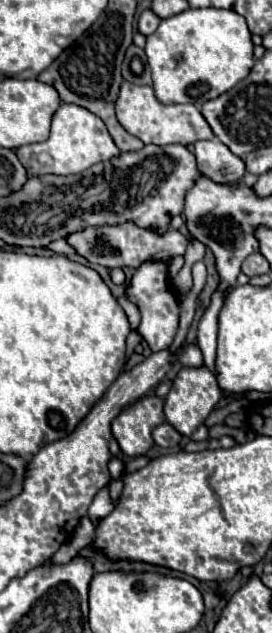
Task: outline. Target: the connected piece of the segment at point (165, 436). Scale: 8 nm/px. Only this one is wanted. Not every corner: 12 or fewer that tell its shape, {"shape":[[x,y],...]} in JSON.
{"shape":[[168,422],[152,430],[160,448],[178,446],[180,436]]}

